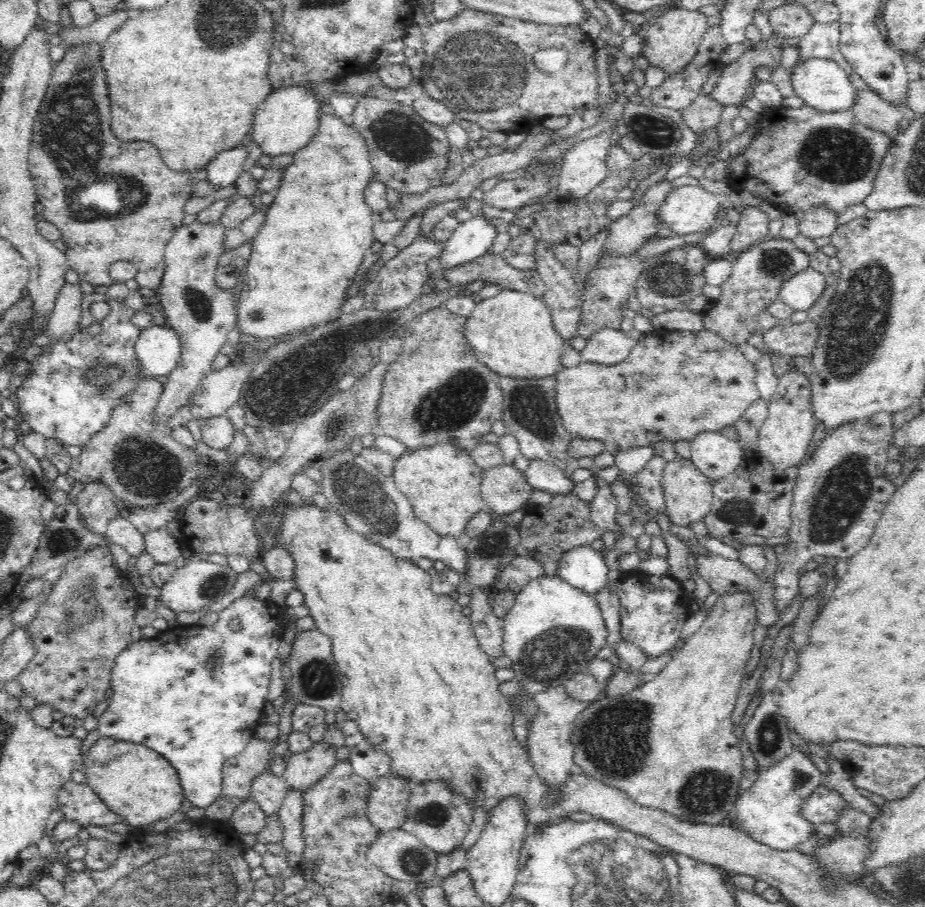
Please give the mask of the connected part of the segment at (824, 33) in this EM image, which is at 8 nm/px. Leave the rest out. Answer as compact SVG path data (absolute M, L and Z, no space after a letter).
M840 20L826 23L814 23L809 31L802 36L797 48L799 60L808 58L825 58L840 65L846 74L852 74L854 67L846 60L840 50Z

